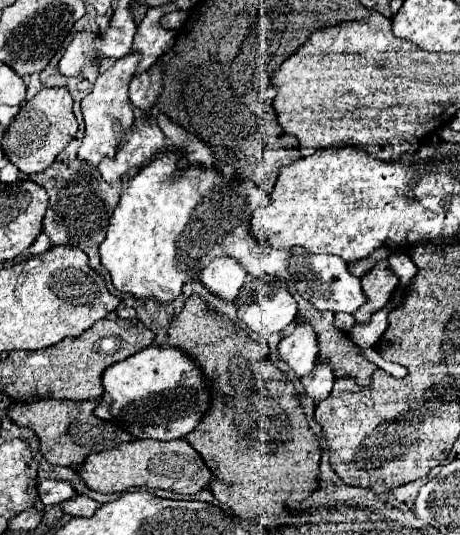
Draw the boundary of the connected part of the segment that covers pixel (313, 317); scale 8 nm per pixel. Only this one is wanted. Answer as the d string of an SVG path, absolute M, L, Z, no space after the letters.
M290 289L290 293L292 293L292 297L294 297L296 303L298 303L298 315L296 315L296 321L300 321L300 323L310 323L310 325L314 327L314 331L316 331L316 337L318 337L318 349L320 349L320 351L318 351L320 361L326 361L326 363L332 365L336 379L338 379L338 377L354 377L354 379L358 379L358 383L360 383L362 387L368 387L368 385L370 385L370 377L372 377L374 369L378 369L378 367L376 367L372 361L362 359L362 353L356 351L352 339L348 337L348 333L338 331L338 329L334 327L334 313L314 309L314 307L310 305L310 301L306 301L306 299L300 297L300 293L298 293L296 289Z

